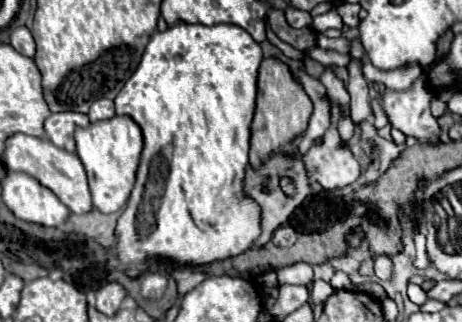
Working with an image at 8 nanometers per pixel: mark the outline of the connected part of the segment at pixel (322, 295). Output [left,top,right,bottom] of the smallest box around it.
[310,281,334,305]

